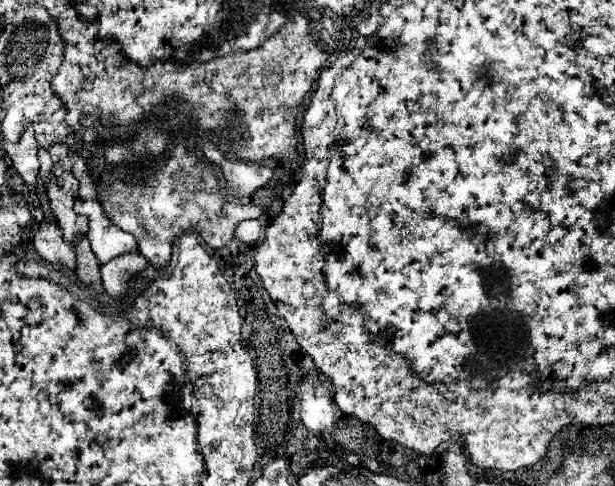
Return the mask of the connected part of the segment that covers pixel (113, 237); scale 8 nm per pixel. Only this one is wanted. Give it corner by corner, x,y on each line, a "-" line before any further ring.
78,199
76,213
90,219
88,239
100,263
106,263
126,251
138,249
136,239
130,233
124,233
122,229
112,225
112,221
102,213
102,207
96,199

